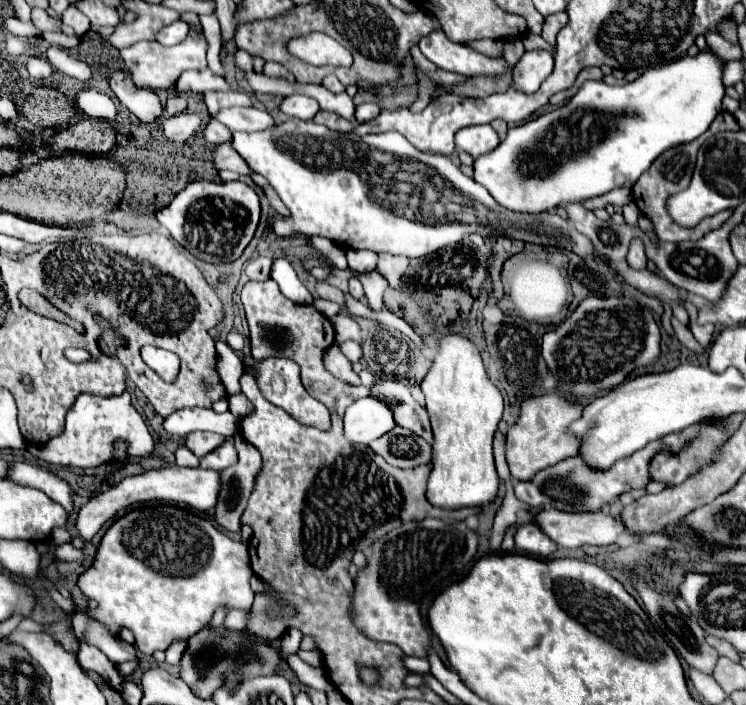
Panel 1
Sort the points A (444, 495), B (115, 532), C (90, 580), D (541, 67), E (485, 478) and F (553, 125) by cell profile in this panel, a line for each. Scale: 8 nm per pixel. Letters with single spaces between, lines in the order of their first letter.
A E
B C
D
F

